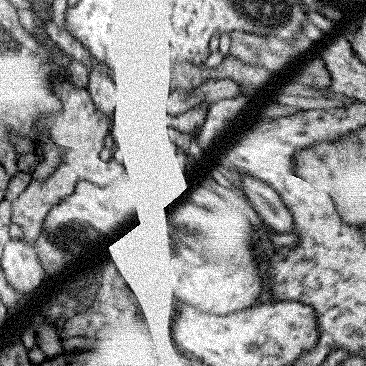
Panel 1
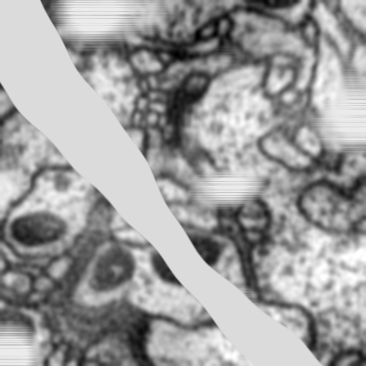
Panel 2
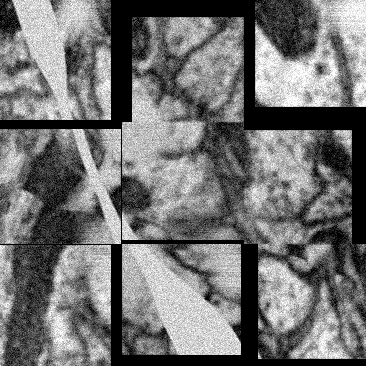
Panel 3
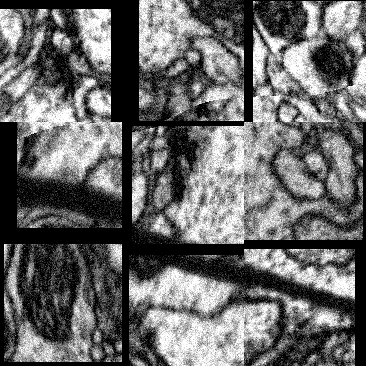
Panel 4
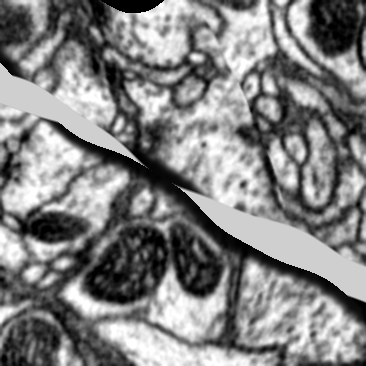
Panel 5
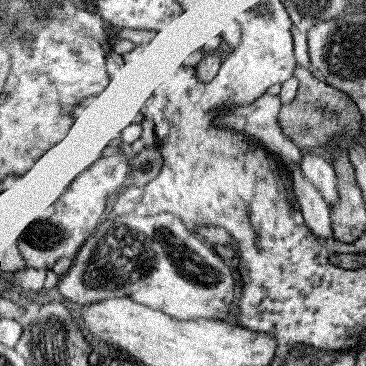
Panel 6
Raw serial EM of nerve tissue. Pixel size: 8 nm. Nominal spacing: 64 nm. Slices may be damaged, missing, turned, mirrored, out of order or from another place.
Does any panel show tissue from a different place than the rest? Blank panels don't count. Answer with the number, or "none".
3

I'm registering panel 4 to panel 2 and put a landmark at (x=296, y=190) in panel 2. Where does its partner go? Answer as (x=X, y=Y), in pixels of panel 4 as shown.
(x=294, y=213)

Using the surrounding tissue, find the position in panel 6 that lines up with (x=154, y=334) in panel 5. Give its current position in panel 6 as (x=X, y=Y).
(x=148, y=315)

